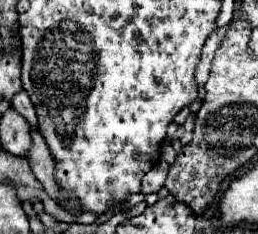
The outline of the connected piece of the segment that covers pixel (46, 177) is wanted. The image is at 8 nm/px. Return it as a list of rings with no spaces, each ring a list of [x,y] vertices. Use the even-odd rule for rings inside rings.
[[[31,128],[31,138],[33,138],[33,146],[27,152],[27,160],[31,162],[31,170],[35,174],[35,178],[43,184],[45,192],[51,198],[57,198],[57,194],[61,192],[59,186],[55,186],[55,164],[51,160],[51,152],[47,150],[47,144],[43,142],[43,136],[37,132],[37,128]]]

